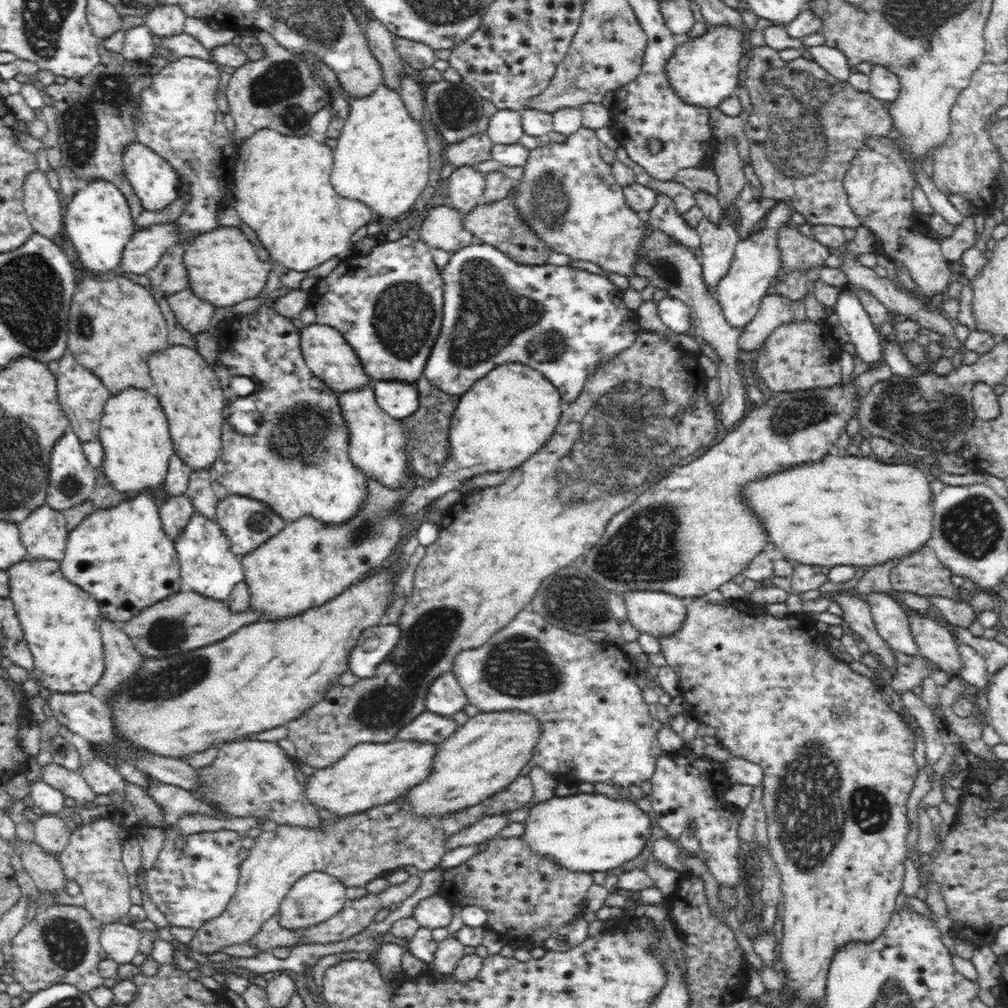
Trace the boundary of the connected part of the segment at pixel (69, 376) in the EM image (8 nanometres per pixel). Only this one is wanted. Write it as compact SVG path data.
M65 354L63 358L58 360L58 370L56 370L56 378L58 378L58 388L60 390L60 405L64 408L64 412L70 421L69 427L79 436L83 442L98 439L100 418L104 412L104 405L111 397L111 392L90 370L86 370L72 356Z

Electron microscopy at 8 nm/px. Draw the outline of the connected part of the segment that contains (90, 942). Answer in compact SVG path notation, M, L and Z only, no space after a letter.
M60 905L37 912L34 918L18 931L8 947L12 955L13 979L29 993L51 988L54 984L70 984L89 993L103 985L98 962L108 956L99 941L103 923L96 920L85 907Z

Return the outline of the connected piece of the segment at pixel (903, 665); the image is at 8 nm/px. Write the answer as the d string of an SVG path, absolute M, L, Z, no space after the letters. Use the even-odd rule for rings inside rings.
M892 652L891 656L896 657L896 674L892 676L888 688L894 691L897 701L899 701L899 695L902 692L911 691L914 686L920 685L922 680L929 676L929 664L931 664L931 668L939 668L924 657L910 658L908 655L901 655L899 652Z

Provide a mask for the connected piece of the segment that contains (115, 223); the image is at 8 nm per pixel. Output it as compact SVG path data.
M100 179L83 183L82 187L73 193L63 216L63 227L78 252L79 261L83 265L82 271L95 276L118 272L125 247L136 232L134 223L124 193L112 182Z

